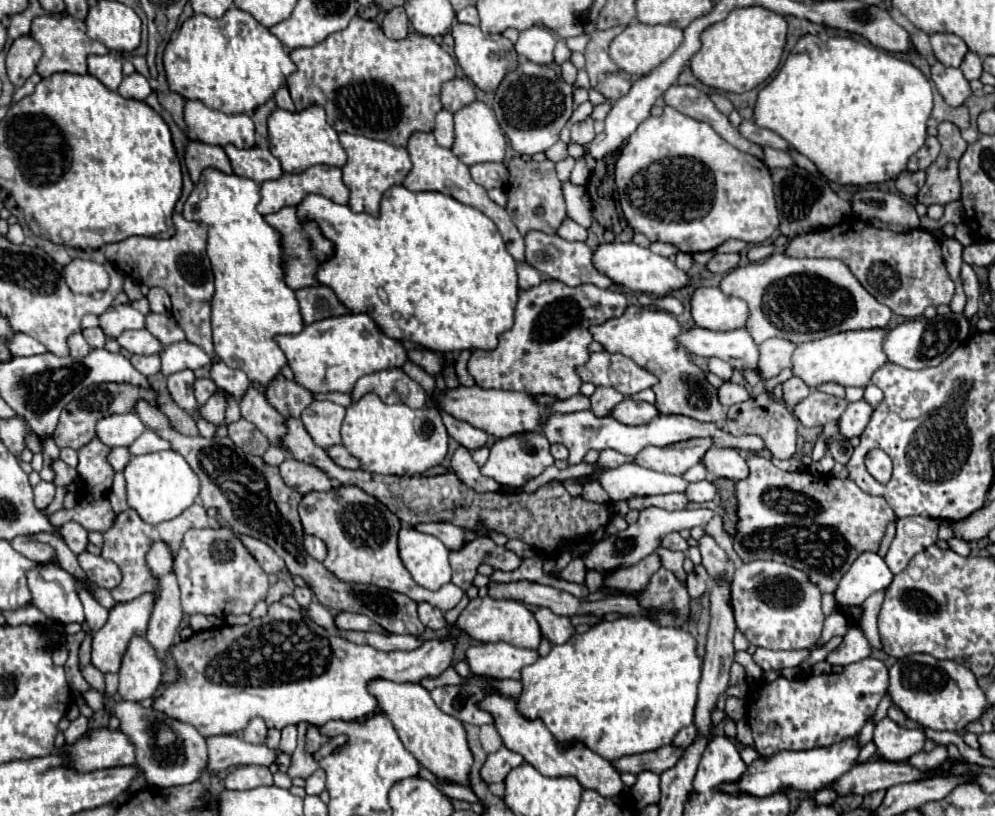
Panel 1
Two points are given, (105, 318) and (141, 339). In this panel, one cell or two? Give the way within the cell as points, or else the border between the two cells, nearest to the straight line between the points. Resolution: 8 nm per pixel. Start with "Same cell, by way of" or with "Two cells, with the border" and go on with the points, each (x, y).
Two cells, with the border (117, 339), (126, 330), (141, 330), (145, 327)

